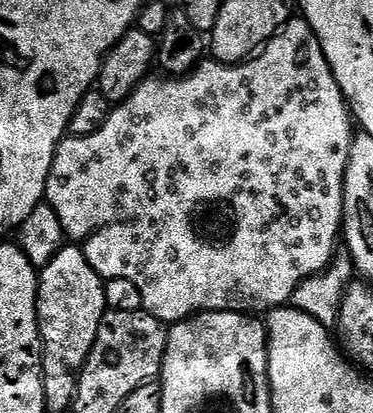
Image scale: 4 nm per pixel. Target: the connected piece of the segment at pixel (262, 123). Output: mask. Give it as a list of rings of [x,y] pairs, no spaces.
[[[292,19],[263,46],[258,55],[244,61],[242,65],[222,65],[220,61],[204,59],[191,72],[175,75],[167,79],[171,81],[162,81],[161,78],[155,76],[148,75],[125,100],[118,102],[112,108],[111,113],[105,119],[105,123],[101,128],[93,131],[93,135],[85,135],[84,137],[68,135],[60,141],[57,151],[53,155],[53,167],[49,167],[49,179],[47,180],[47,192],[45,194],[46,204],[51,205],[53,211],[57,211],[57,219],[61,219],[61,227],[64,234],[74,244],[79,246],[80,251],[85,255],[85,259],[93,267],[93,271],[97,271],[97,275],[107,281],[129,279],[129,283],[133,283],[137,286],[137,291],[141,291],[143,309],[159,321],[174,323],[176,321],[185,321],[197,313],[220,313],[221,311],[266,315],[273,309],[284,308],[290,302],[293,291],[297,291],[299,284],[305,279],[309,279],[313,274],[320,273],[330,263],[331,258],[337,252],[335,244],[340,244],[343,227],[343,184],[345,183],[345,175],[347,174],[349,147],[351,146],[351,138],[353,136],[353,114],[347,100],[343,98],[343,92],[333,75],[333,71],[329,67],[329,63],[325,59],[325,51],[321,47],[321,43],[315,37],[315,33],[309,27],[307,21]]]

